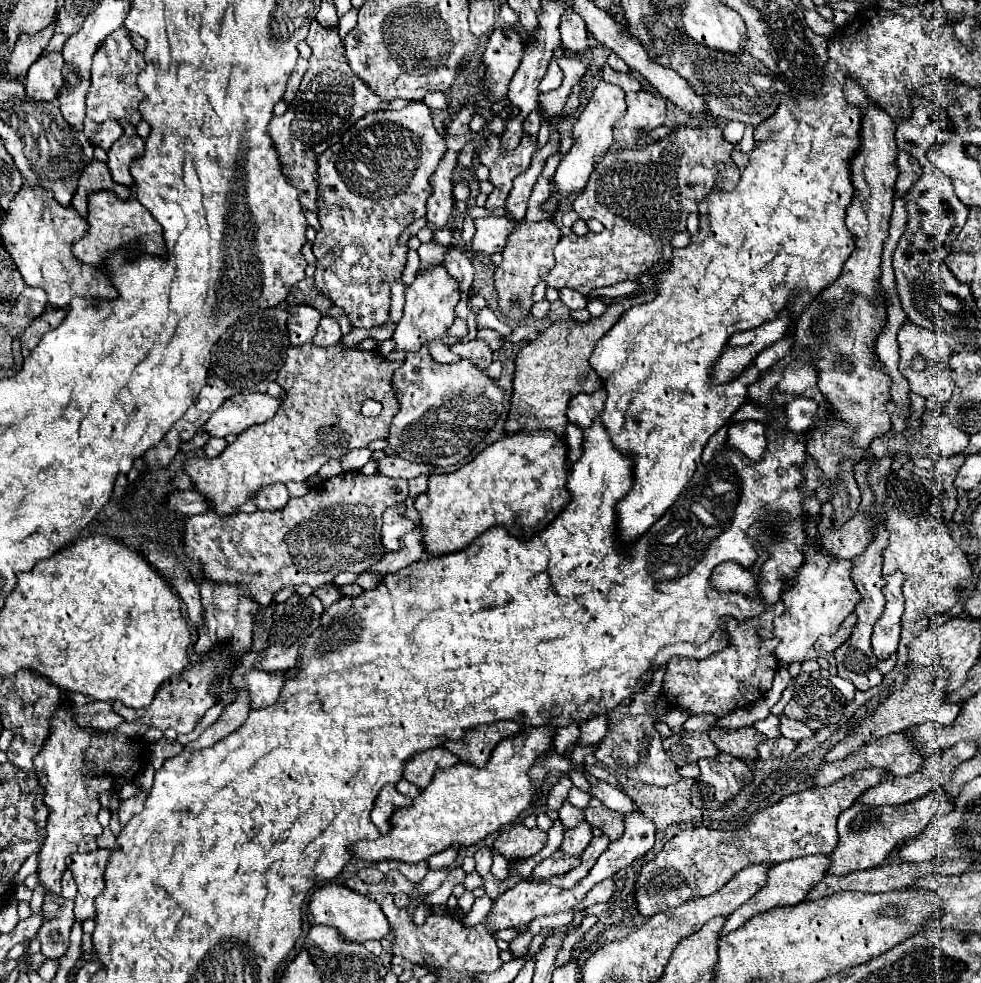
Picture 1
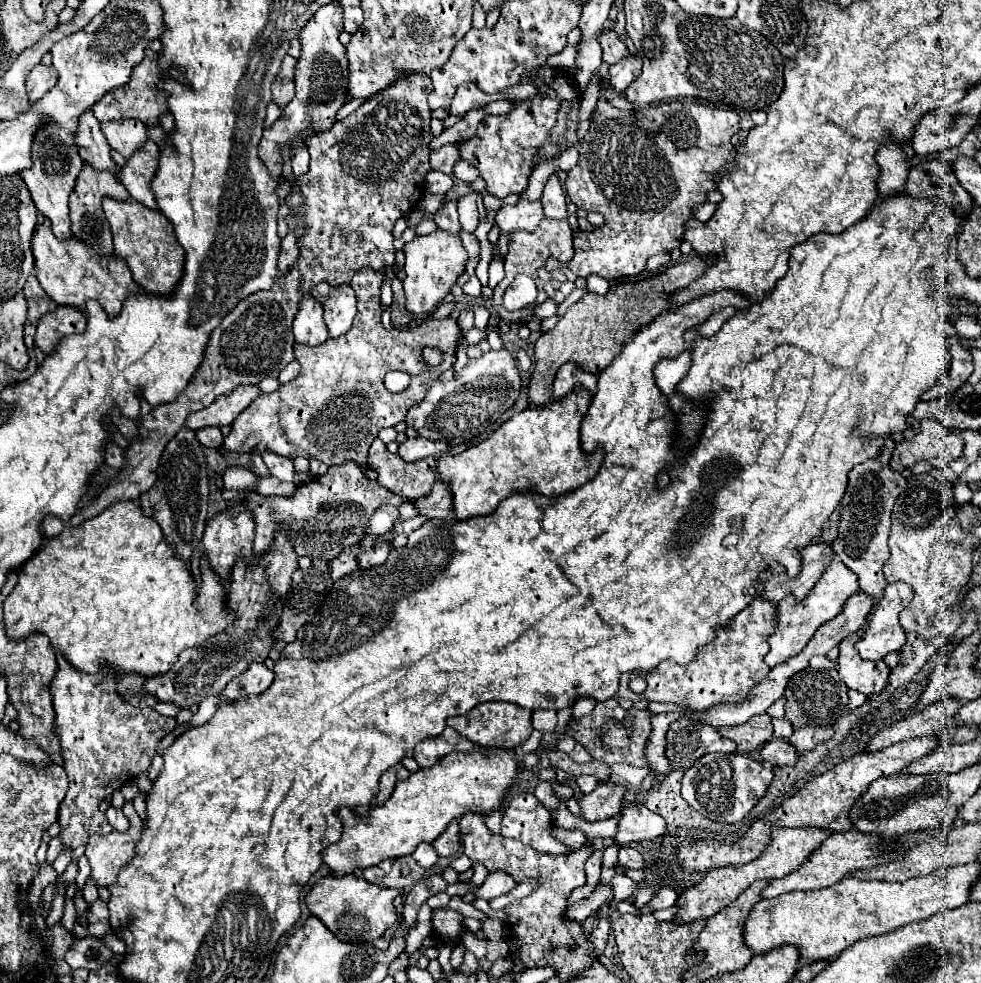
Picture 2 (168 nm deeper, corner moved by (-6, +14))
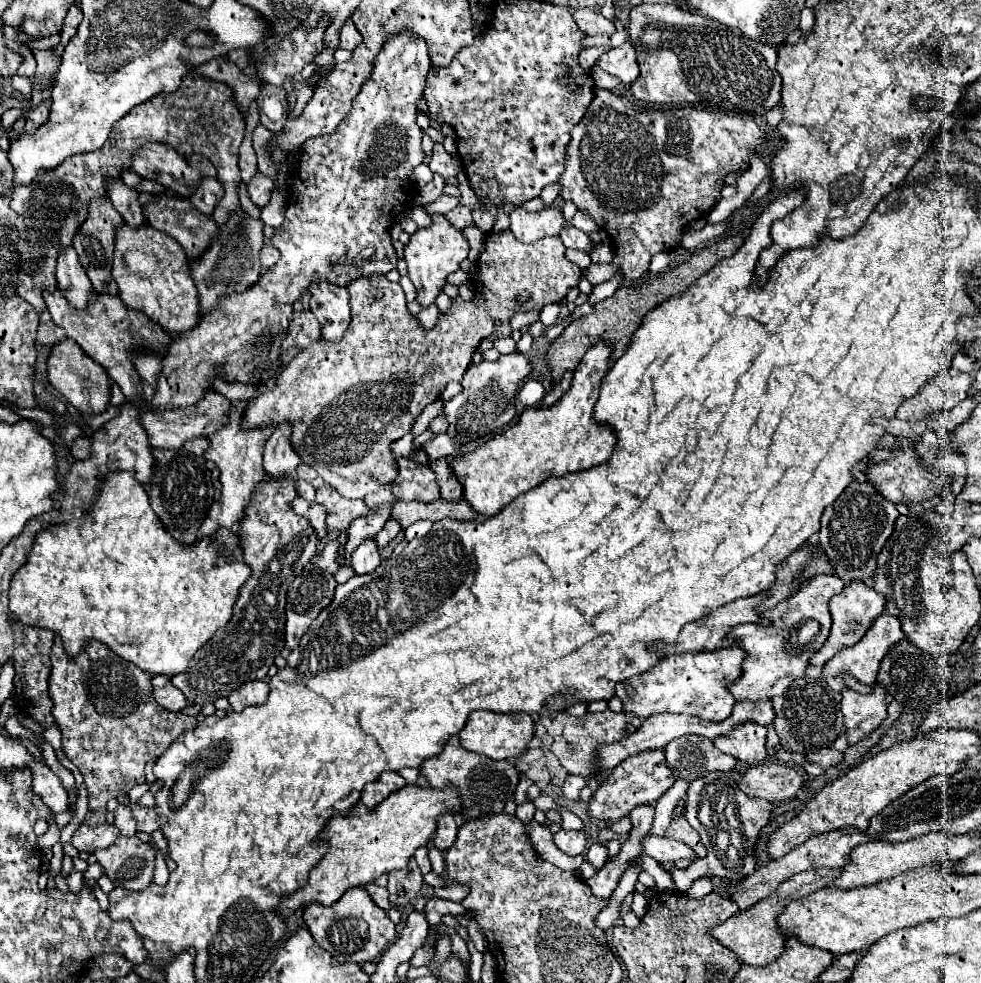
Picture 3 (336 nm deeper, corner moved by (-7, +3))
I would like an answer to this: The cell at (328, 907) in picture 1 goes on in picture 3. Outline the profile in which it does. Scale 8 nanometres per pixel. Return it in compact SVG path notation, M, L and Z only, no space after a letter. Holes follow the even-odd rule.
M364 887L348 889L334 905L320 907L318 903L310 903L304 907L304 921L308 925L314 941L326 949L340 963L366 963L376 961L390 943L394 943L396 929L388 915L370 899Z

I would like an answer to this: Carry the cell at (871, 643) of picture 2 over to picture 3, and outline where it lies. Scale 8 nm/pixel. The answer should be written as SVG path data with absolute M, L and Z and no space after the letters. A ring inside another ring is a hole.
M882 613L874 623L872 627L866 631L866 635L850 649L834 655L830 661L826 661L826 665L822 667L822 677L840 677L844 673L852 675L856 681L864 683L864 685L872 685L876 681L876 675L878 675L878 663L882 661L882 657L886 655L886 649L890 649L890 645L898 643L900 639L904 639L906 635L902 633L900 629L900 621L888 613Z

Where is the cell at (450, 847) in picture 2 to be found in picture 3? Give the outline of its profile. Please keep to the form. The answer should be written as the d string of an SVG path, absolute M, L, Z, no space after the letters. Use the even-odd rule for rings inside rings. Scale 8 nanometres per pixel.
M444 813L438 817L436 823L436 833L434 833L434 845L446 853L446 849L450 849L450 845L456 841L456 833L458 833L458 825L452 813Z

